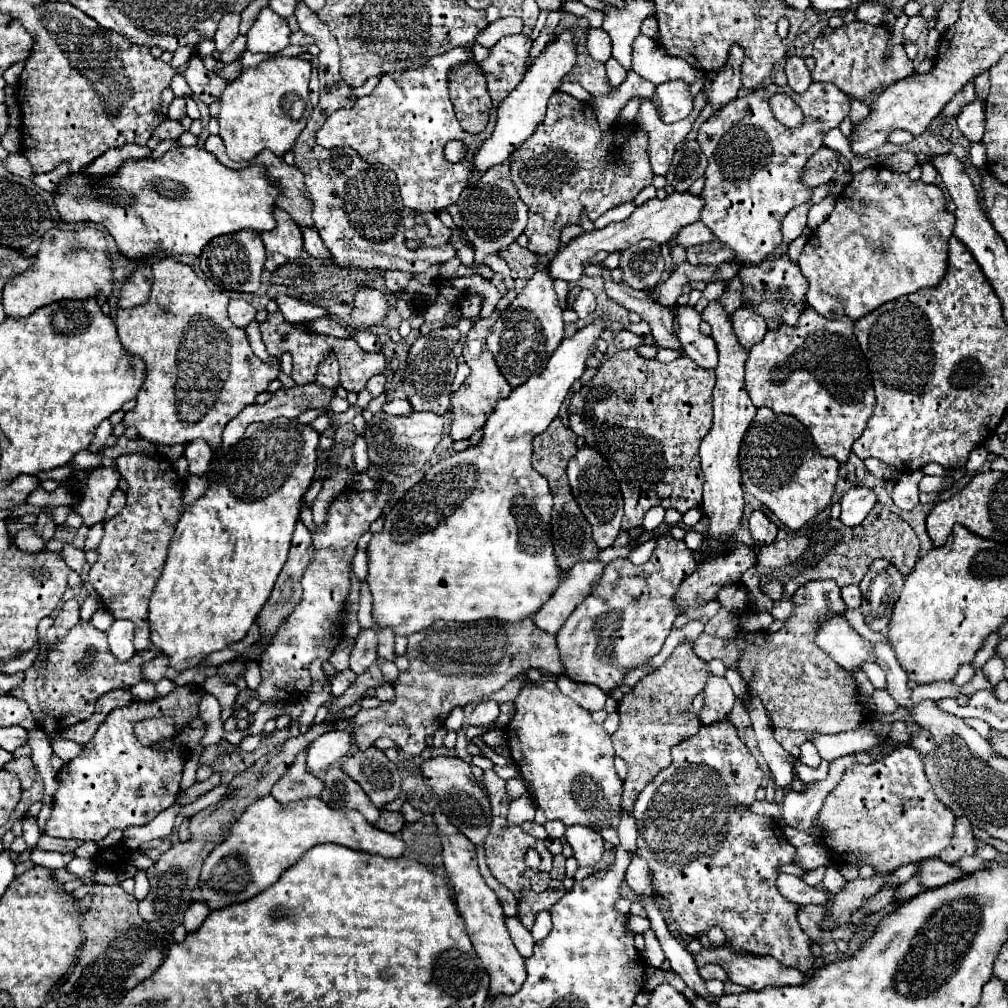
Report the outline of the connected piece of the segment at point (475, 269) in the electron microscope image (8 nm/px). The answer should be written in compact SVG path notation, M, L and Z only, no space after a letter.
M473 264L473 266L463 266L465 270L463 270L463 274L461 276L473 276L473 274L479 274L479 276L483 276L485 280L493 280L493 276L495 276L495 272L487 266L487 264Z

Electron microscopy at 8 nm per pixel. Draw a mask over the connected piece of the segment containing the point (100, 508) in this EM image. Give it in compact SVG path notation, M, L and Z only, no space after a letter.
M95 468L87 476L87 486L77 492L79 504L73 508L83 520L83 524L93 526L105 520L105 510L109 506L109 498L119 488L119 472L117 468Z

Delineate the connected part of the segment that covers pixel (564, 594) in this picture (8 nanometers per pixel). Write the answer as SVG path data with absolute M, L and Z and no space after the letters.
M599 562L577 564L567 576L561 578L555 594L535 614L537 628L543 628L549 634L557 634L565 620L571 616L571 612L591 594L601 574L603 566Z

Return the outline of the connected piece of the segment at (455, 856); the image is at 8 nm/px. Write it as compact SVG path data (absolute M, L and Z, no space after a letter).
M435 810L433 818L437 824L437 832L441 836L441 842L443 842L443 862L445 862L447 876L453 884L457 910L465 920L471 944L473 944L475 952L479 954L483 968L487 970L489 980L491 980L489 998L497 998L501 994L511 996L511 994L519 992L525 982L525 964L523 964L523 958L519 956L513 940L509 938L499 898L495 896L495 892L485 884L483 876L479 874L475 846L439 810Z

